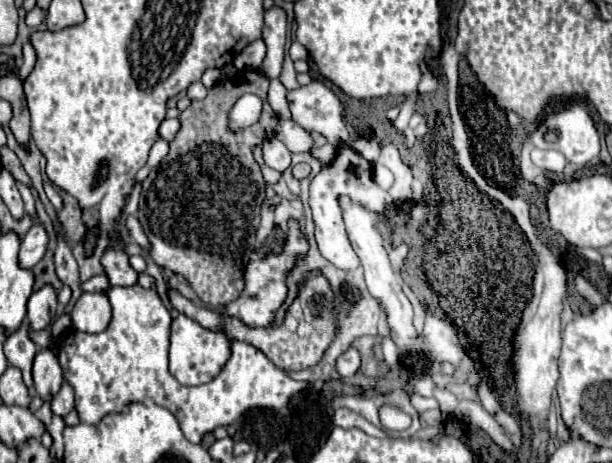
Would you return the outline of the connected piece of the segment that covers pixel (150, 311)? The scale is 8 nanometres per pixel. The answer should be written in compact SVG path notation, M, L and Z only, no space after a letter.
M139 284L133 286L115 286L109 288L107 298L113 308L113 318L109 326L99 334L85 334L79 330L71 330L67 338L63 340L59 348L59 364L63 368L63 378L73 386L75 390L75 408L79 412L79 418L83 424L97 424L103 416L111 412L125 410L131 402L153 402L163 408L167 408L179 422L185 438L193 444L199 444L201 438L209 432L213 432L219 426L231 426L239 424L243 414L251 408L269 408L279 410L287 406L291 396L295 392L305 390L307 382L295 382L289 378L283 370L279 370L261 350L253 348L245 342L235 342L231 348L231 358L227 360L221 374L201 386L181 386L167 368L167 350L169 350L169 328L171 328L171 316L169 310L163 306L161 298L155 290L145 290Z

